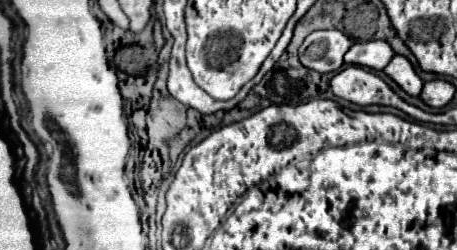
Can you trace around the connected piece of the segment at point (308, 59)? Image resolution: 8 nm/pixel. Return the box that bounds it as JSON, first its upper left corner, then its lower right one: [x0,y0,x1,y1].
[299,28,353,72]

